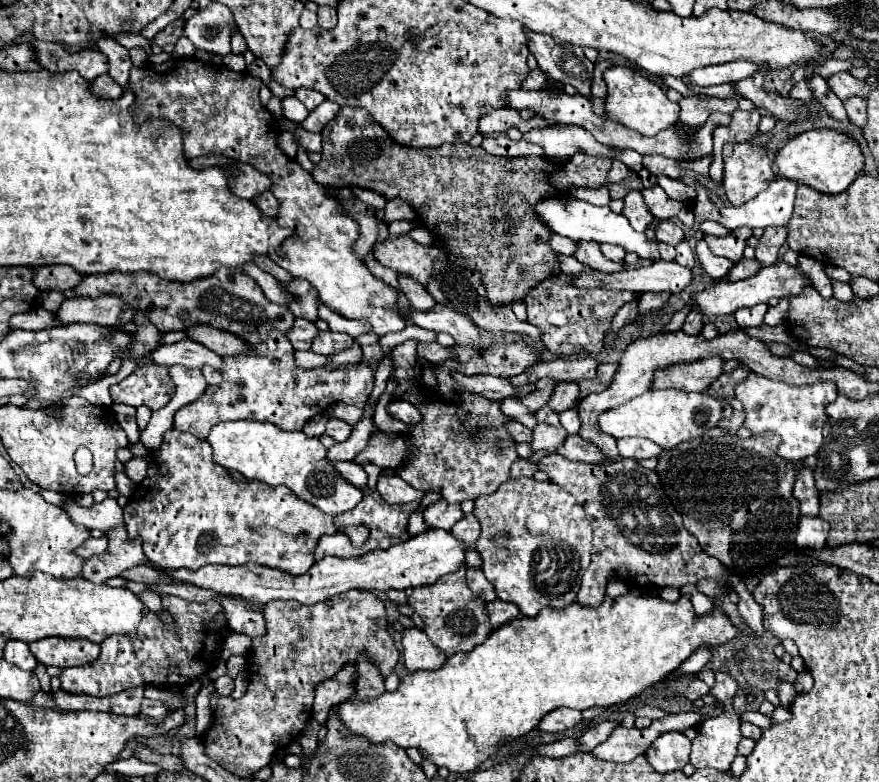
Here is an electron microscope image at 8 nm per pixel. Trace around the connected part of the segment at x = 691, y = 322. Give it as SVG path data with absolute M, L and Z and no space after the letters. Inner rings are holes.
M695 309L693 315L689 315L689 317L685 319L685 323L683 323L683 331L685 331L687 335L699 335L701 329L703 329L703 315Z

